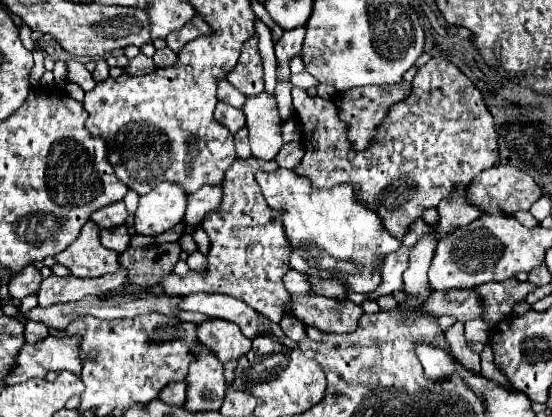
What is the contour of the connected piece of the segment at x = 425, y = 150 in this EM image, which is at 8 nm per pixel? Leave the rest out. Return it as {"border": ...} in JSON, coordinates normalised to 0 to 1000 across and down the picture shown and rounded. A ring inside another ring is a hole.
{"border":[[[783,141],[761,161],[750,185],[750,209],[739,237],[707,257],[703,281],[685,309],[685,329],[663,362],[638,362],[630,343],[630,305],[612,285],[605,242],[591,242],[580,233],[558,233],[558,223],[543,209],[529,213],[533,261],[543,300],[551,305],[551,381],[536,400],[540,415],[554,420],[569,448],[605,448],[616,439],[641,444],[649,472],[674,501],[696,535],[696,544],[710,559],[710,568],[728,573],[736,559],[736,540],[750,525],[764,520],[768,501],[790,496],[815,458],[837,453],[873,415],[888,405],[902,386],[902,319],[895,309],[895,290],[888,266],[877,252],[873,223],[859,209],[859,199],[812,141]]]}

